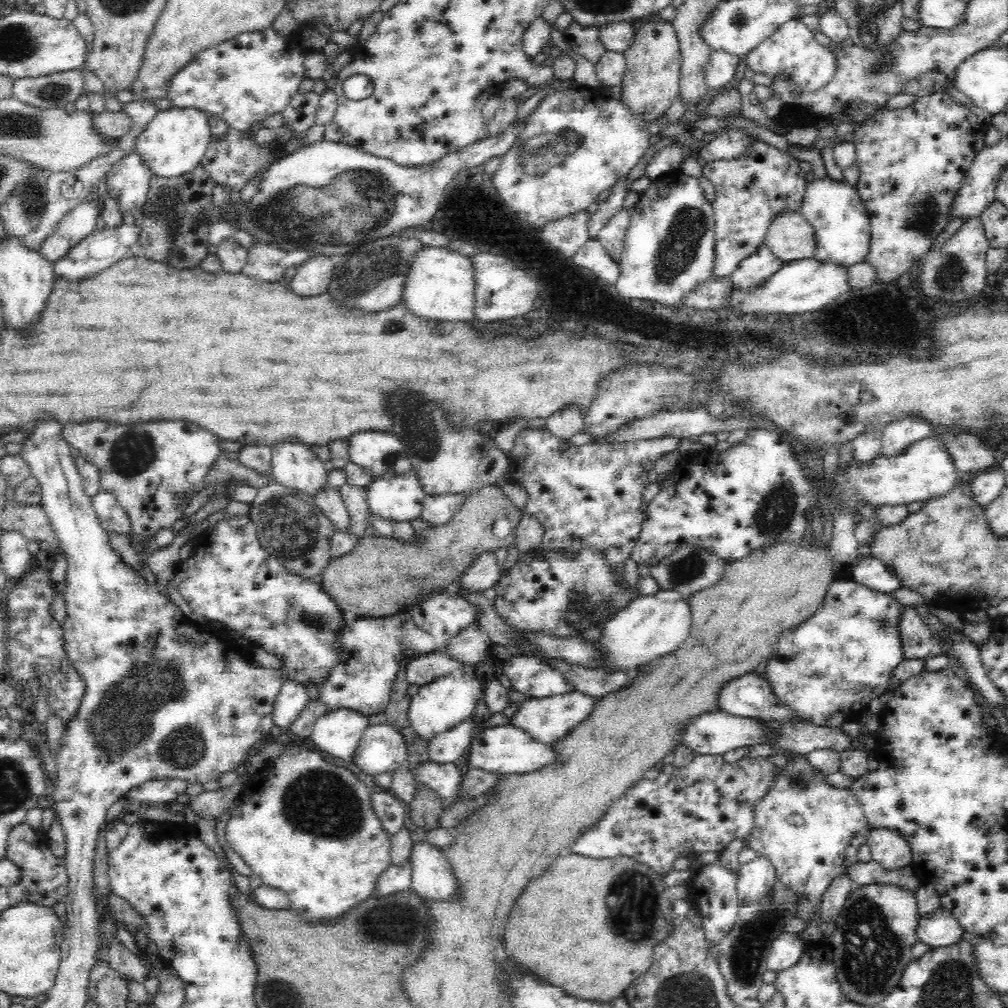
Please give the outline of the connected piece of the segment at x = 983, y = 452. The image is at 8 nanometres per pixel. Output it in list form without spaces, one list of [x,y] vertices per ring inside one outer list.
[[[946,434],[946,436],[938,436],[944,445],[947,446],[948,453],[952,455],[952,461],[956,465],[960,480],[968,482],[978,474],[990,470],[990,468],[998,468],[1000,465],[996,462],[994,454],[988,448],[984,448],[978,438],[970,436],[970,434]]]

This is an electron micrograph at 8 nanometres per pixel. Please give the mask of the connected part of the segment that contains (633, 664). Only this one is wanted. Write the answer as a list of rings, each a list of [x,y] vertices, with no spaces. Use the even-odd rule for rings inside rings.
[[[662,589],[656,594],[638,595],[625,607],[618,610],[602,626],[598,638],[600,647],[606,653],[607,662],[611,662],[606,671],[626,671],[635,673],[646,661],[663,657],[675,651],[692,629],[692,607],[688,597],[679,590]]]

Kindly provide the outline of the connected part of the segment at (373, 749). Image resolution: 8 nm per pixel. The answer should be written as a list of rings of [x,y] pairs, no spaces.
[[[388,723],[370,725],[364,731],[352,763],[368,776],[392,772],[407,761],[403,734]]]

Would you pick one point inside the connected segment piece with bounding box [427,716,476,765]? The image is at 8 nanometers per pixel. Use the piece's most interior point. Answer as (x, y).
(450, 747)

